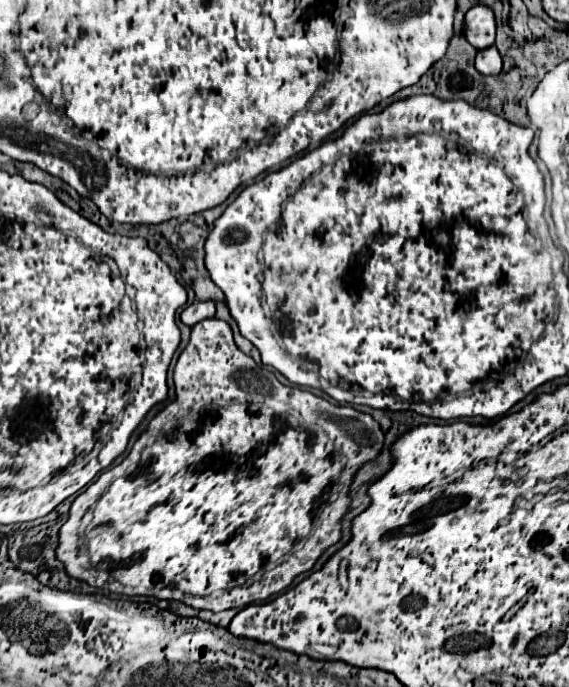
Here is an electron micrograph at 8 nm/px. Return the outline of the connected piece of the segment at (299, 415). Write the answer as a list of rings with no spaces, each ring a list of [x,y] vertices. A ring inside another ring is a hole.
[[[216,318],[202,320],[192,328],[190,342],[180,352],[174,368],[174,388],[174,402],[158,410],[124,462],[106,470],[74,500],[70,516],[58,532],[56,558],[64,564],[68,576],[92,584],[96,576],[88,580],[88,568],[96,568],[96,584],[120,586],[118,590],[128,590],[130,596],[179,600],[210,612],[264,602],[272,594],[288,588],[298,574],[312,570],[318,558],[330,546],[338,544],[342,538],[340,522],[348,508],[354,506],[354,500],[348,498],[352,478],[360,466],[378,458],[384,446],[384,432],[372,416],[352,406],[338,406],[308,390],[280,384],[270,370],[260,368],[250,356],[238,350],[230,326]],[[342,474],[346,476],[342,484],[336,484],[338,492],[330,492],[328,500],[324,500],[324,490]],[[92,504],[94,516],[82,532],[88,540],[86,556],[78,540],[78,526],[80,516]],[[290,554],[292,558],[280,564]],[[82,558],[92,566],[82,564]]]

